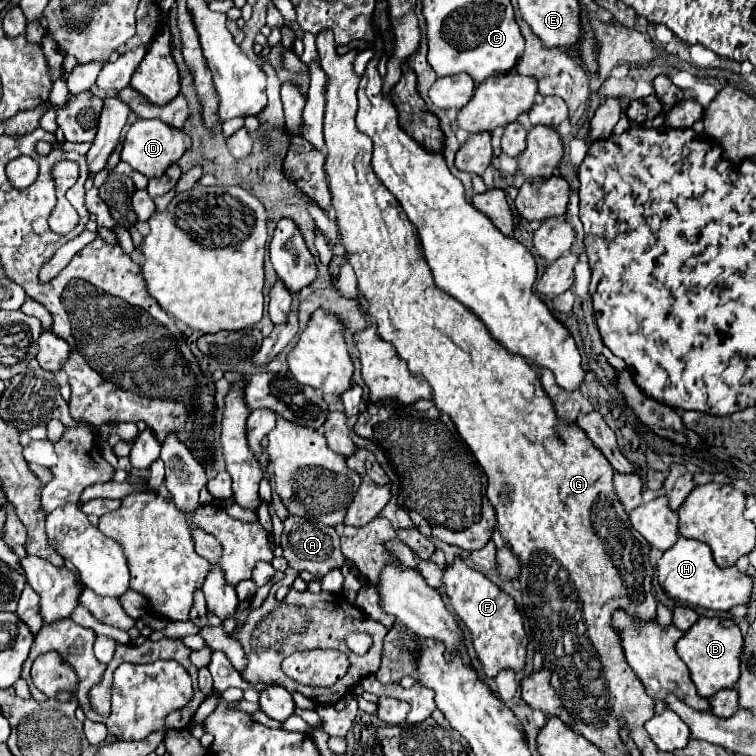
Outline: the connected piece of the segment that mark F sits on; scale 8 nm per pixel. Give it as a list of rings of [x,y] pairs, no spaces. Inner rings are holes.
[[[455,555],[453,562],[443,571],[442,582],[447,597],[457,613],[457,617],[469,627],[471,639],[477,651],[479,661],[483,663],[483,671],[487,677],[495,677],[501,669],[519,671],[525,665],[525,631],[521,615],[515,607],[515,601],[503,593],[496,584],[465,561]],[[461,560],[461,563],[459,562]]]

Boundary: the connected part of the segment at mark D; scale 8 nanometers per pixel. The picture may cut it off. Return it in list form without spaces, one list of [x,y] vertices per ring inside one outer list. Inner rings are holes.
[[[137,119],[125,135],[121,161],[129,163],[135,171],[143,173],[149,179],[161,177],[165,173],[165,169],[169,165],[177,163],[189,147],[191,147],[191,137],[183,129],[175,129],[167,123],[163,123],[161,119]]]

